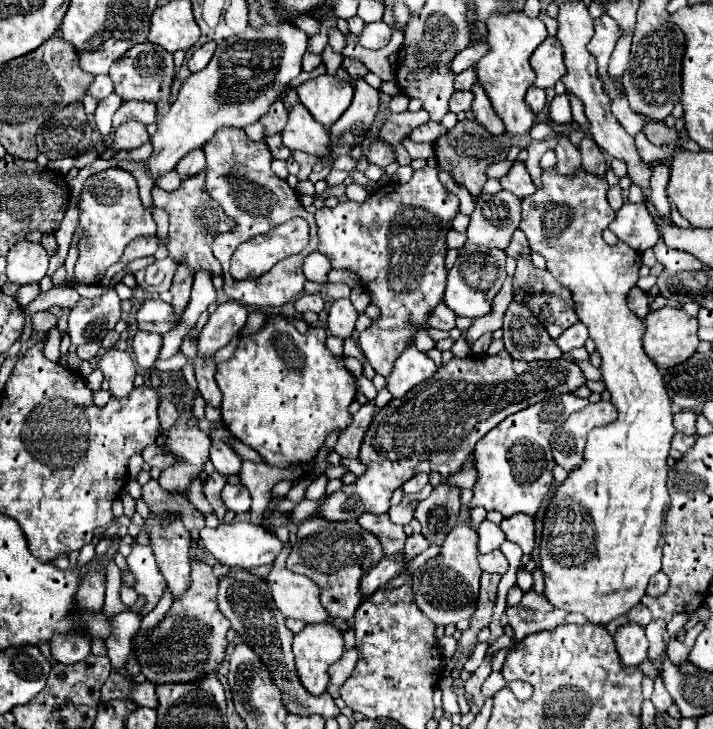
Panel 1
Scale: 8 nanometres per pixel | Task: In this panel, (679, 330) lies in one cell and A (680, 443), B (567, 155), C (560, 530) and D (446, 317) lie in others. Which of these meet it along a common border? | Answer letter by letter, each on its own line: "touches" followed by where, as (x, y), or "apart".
A: apart
B: apart
C: touches (645, 350)
D: apart

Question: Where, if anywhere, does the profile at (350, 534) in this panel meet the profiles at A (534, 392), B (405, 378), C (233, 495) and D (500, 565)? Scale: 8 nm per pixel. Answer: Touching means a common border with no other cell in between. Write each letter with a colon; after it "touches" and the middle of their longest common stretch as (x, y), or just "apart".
A: touches (334, 520)
B: apart
C: apart
D: apart

